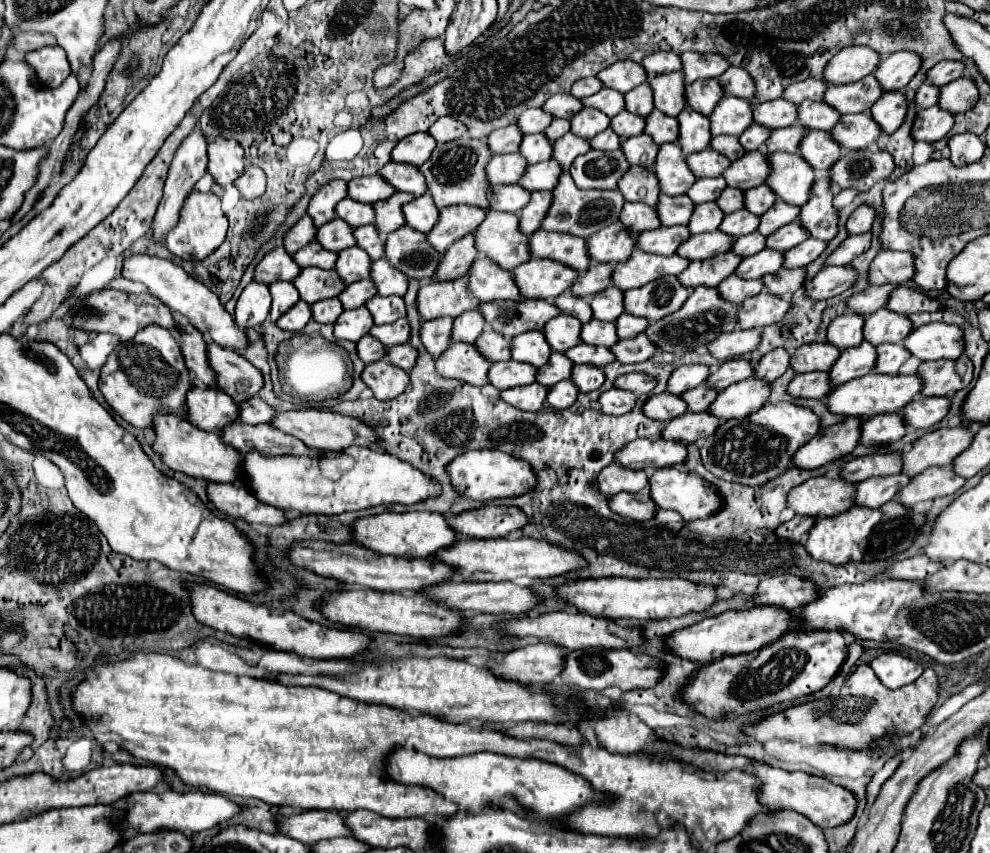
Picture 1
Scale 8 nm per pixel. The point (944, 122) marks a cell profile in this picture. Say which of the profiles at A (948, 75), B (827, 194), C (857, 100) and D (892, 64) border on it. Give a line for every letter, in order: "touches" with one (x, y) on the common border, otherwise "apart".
A: apart
B: apart
C: apart
D: apart

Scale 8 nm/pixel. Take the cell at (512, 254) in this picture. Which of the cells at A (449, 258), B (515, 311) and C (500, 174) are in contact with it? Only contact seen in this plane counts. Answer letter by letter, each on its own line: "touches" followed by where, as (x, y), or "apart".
A: touches (475, 245)
B: apart
C: apart

